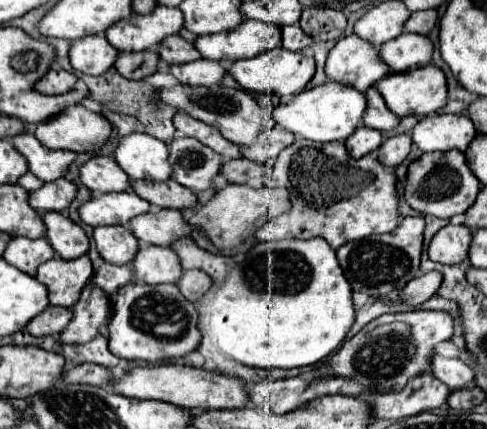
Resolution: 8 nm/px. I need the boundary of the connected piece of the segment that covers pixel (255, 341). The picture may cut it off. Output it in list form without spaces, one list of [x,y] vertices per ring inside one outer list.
[[[285,238],[285,240],[277,240],[277,242],[265,242],[265,244],[273,244],[273,246],[257,246],[257,250],[253,250],[251,254],[247,254],[247,258],[237,264],[233,268],[233,272],[227,276],[225,284],[217,288],[215,296],[213,296],[213,304],[211,304],[211,330],[215,334],[215,338],[221,336],[223,332],[223,354],[231,356],[233,360],[245,364],[245,366],[257,366],[257,368],[299,368],[299,366],[309,366],[309,364],[317,364],[321,362],[325,356],[329,356],[347,336],[347,332],[351,330],[353,322],[355,322],[355,306],[353,306],[353,290],[349,280],[345,278],[335,250],[323,240],[323,238],[309,238],[309,240],[299,240],[299,238]]]

